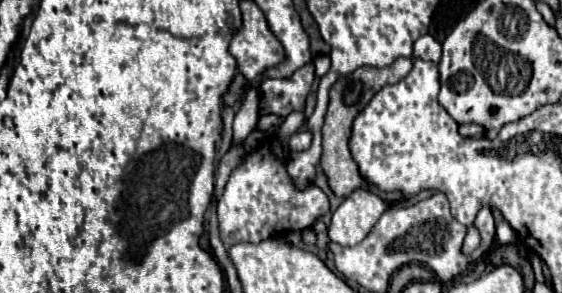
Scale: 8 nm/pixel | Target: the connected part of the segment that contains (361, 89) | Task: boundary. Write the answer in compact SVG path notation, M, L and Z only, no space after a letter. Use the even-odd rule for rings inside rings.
M398 58L392 66L386 66L386 68L372 68L372 66L362 66L358 70L354 70L352 74L346 74L346 76L340 76L336 80L336 84L332 86L330 90L330 104L328 104L328 112L326 112L326 120L324 120L324 126L322 126L322 170L318 171L316 177L316 185L322 189L325 193L328 193L328 197L332 206L336 206L335 198L332 198L334 194L352 194L354 190L358 188L366 188L366 190L372 190L372 192L380 192L376 186L368 184L360 172L358 172L358 164L354 162L352 154L350 154L350 148L348 148L348 142L350 142L350 136L352 136L352 122L354 118L370 104L372 96L388 86L388 84L396 84L400 82L402 78L408 76L408 72L412 70L412 58ZM326 174L326 176L324 175ZM328 178L328 182L327 182ZM332 188L332 191L330 191Z

